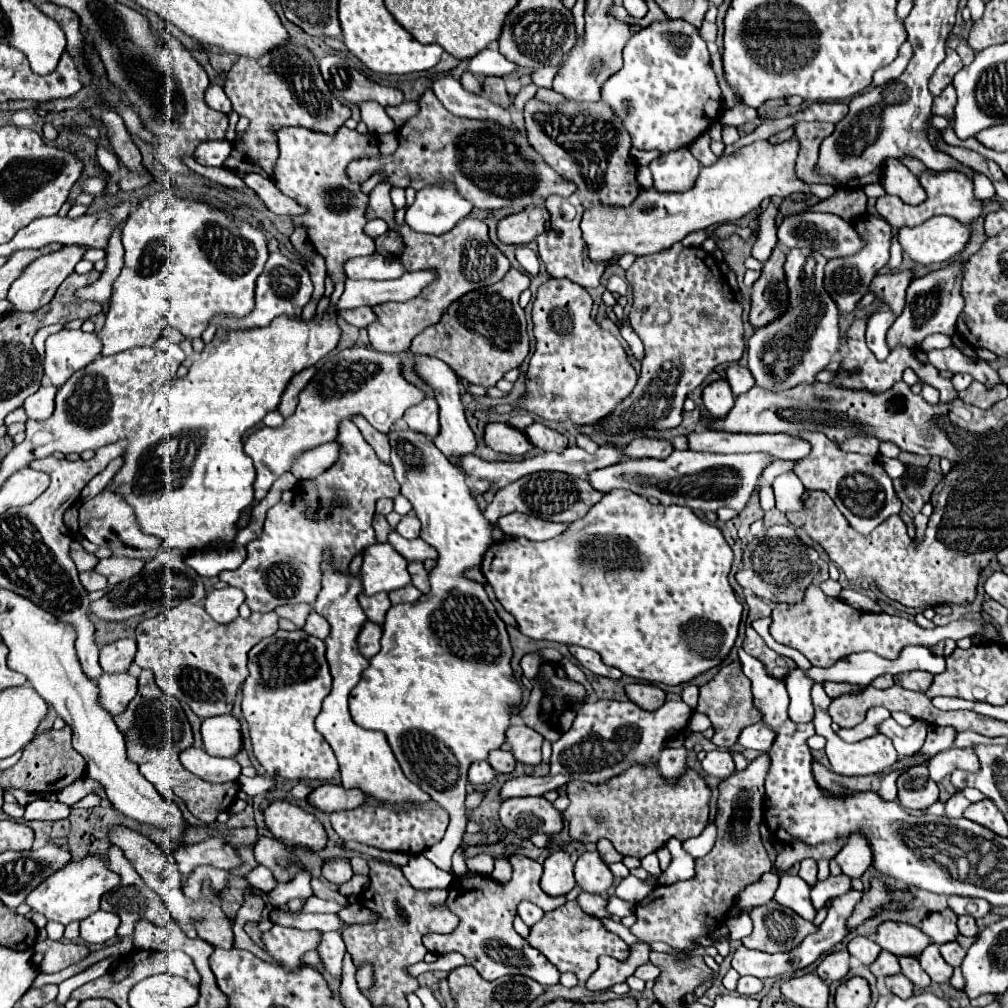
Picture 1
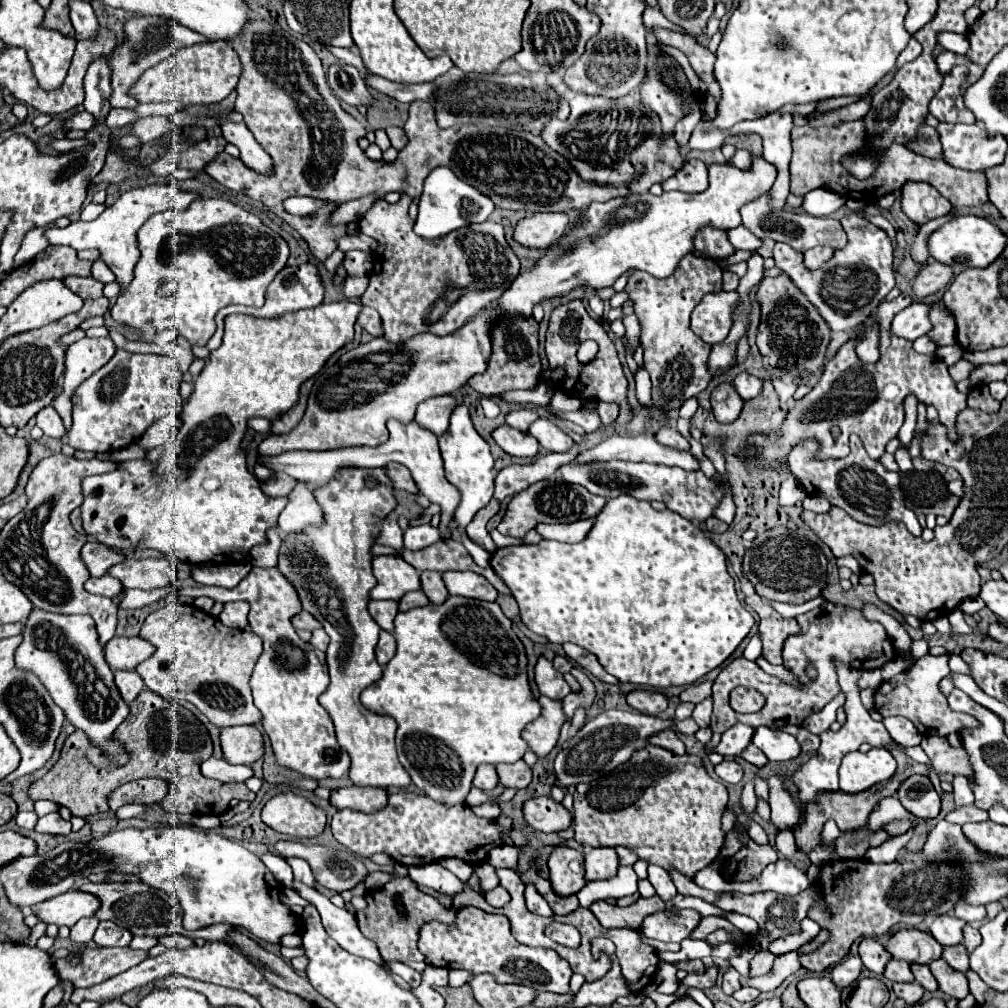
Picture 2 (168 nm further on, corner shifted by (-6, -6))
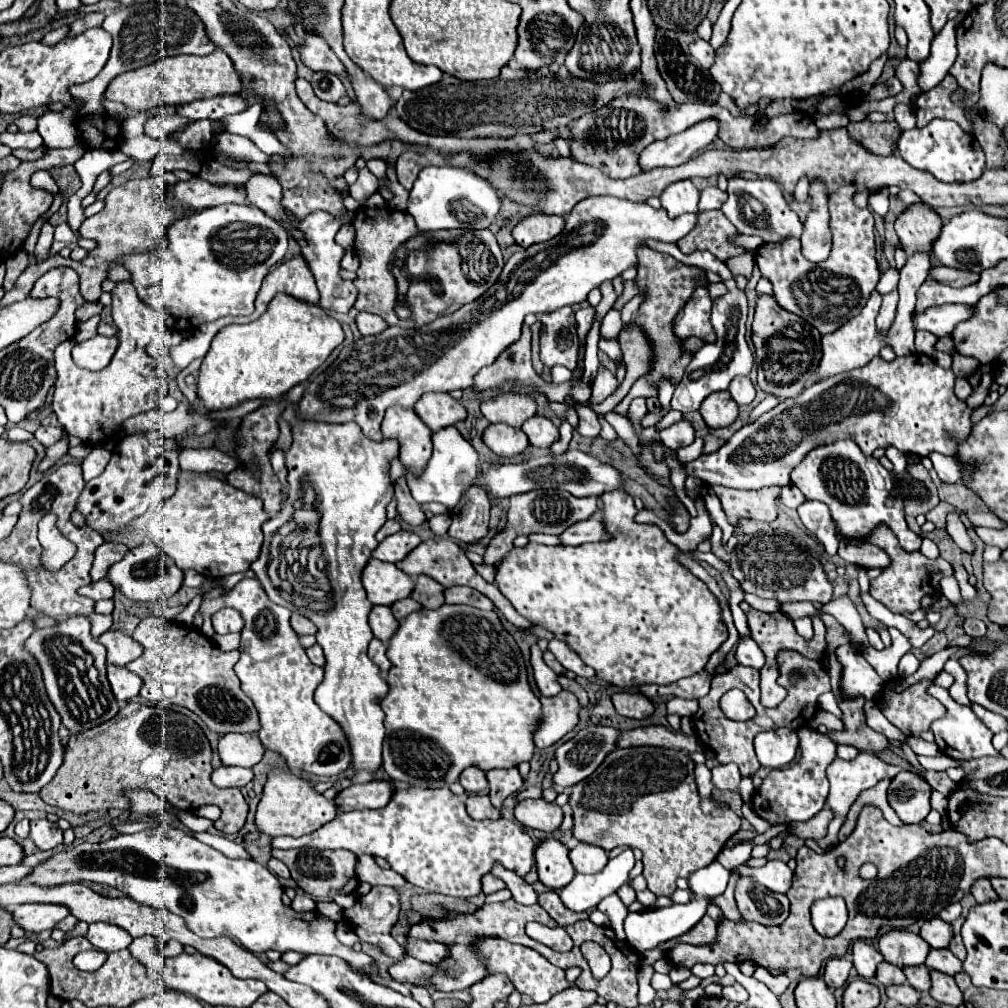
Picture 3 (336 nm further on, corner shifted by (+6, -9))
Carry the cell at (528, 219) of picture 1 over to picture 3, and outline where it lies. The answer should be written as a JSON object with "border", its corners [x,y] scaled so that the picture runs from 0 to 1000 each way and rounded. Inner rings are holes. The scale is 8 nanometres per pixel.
{"border":[[[531,211],[517,217],[509,227],[509,237],[517,245],[525,245],[529,241],[539,241],[549,237],[559,229],[561,217],[555,213],[539,213]]]}

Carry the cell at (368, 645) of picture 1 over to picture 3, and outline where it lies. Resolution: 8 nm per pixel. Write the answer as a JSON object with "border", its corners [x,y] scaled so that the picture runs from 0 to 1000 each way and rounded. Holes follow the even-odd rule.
{"border":[[[368,634],[368,638],[366,638],[366,654],[378,664],[378,670],[382,670],[386,666],[386,662],[388,662],[386,654],[382,652],[382,638],[376,636],[376,634]]]}

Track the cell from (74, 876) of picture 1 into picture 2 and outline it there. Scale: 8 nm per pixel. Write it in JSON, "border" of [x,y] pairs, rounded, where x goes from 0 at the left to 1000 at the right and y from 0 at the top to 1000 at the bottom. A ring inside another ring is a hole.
{"border":[[[70,883],[45,895],[39,895],[31,899],[31,903],[45,917],[72,919],[76,913],[92,909],[98,903],[98,893],[92,887]]]}

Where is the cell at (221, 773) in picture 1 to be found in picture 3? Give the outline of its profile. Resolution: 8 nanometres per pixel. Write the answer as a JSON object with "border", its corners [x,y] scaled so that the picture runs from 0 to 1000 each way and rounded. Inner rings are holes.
{"border":[[[217,761],[209,767],[209,775],[215,781],[243,781],[251,773],[251,765],[245,761]]]}

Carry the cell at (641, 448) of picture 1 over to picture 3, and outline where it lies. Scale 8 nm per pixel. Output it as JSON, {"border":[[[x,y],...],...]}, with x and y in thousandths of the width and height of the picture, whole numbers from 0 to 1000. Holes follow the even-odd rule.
{"border":[[[678,416],[678,418],[674,418],[674,420],[670,420],[670,422],[662,424],[662,426],[658,426],[654,430],[654,436],[656,436],[656,439],[660,443],[664,443],[664,445],[670,447],[670,445],[676,445],[680,441],[686,441],[688,436],[689,436],[689,430],[688,430],[686,420]]]}

